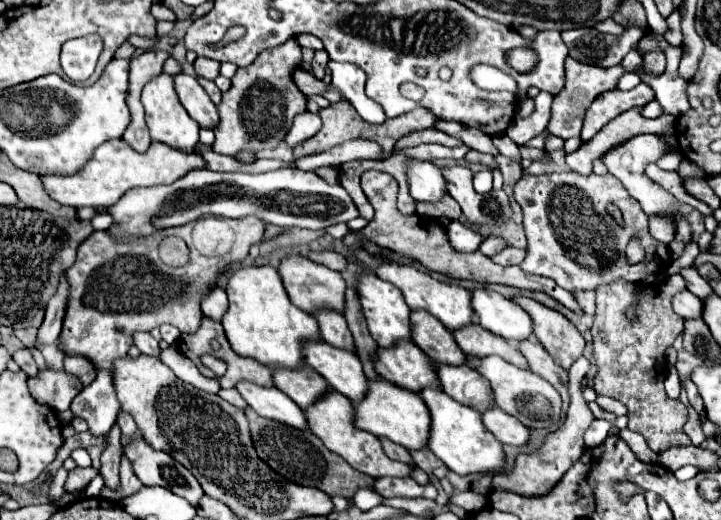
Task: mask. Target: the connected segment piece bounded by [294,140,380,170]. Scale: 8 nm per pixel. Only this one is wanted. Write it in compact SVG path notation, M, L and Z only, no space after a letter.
M350 140L338 148L334 148L332 152L324 152L318 156L308 156L302 160L296 160L294 166L302 168L302 170L316 170L320 166L340 166L346 160L378 160L380 158L380 146L368 140Z

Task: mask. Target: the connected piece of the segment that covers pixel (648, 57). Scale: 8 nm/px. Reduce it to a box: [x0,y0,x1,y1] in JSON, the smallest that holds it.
[642,52,666,76]

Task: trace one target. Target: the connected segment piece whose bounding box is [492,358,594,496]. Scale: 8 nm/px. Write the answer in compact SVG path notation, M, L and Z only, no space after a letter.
M578 358L572 368L568 370L570 374L570 408L568 408L568 416L566 422L546 438L546 444L542 446L542 450L532 452L532 454L520 454L516 458L516 464L510 472L500 472L494 474L492 478L492 490L508 490L520 496L544 496L548 492L554 490L556 482L560 482L560 478L580 460L580 454L584 454L586 444L584 444L584 432L590 428L590 424L594 422L594 414L588 408L588 402L582 396L582 380L590 370L590 360L588 358Z

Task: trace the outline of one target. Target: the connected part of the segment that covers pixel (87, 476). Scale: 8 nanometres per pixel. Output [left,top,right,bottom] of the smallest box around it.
[64,466,98,492]

